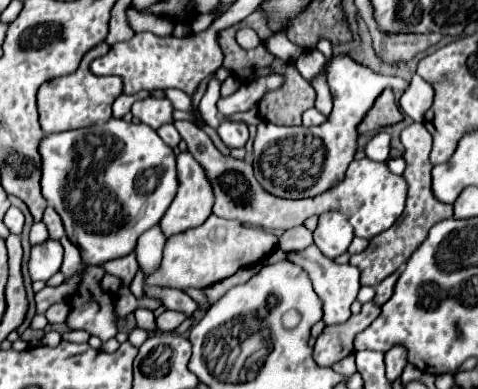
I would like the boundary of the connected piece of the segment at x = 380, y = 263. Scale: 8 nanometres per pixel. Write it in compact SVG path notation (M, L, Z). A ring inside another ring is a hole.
M414 122L401 132L401 143L405 145L403 159L407 163L403 177L407 181L407 203L403 211L403 219L393 223L387 231L379 233L373 237L363 253L357 253L349 263L359 267L361 271L361 285L379 285L387 275L395 273L401 263L405 263L411 253L427 239L427 233L433 225L443 219L453 217L453 206L439 203L433 193L431 193L431 169L433 165L429 163L429 151L432 149L432 135L425 128L423 123ZM427 213L431 213L431 221L427 221Z

